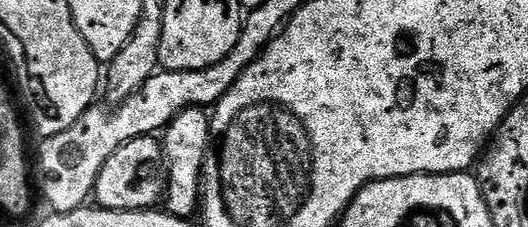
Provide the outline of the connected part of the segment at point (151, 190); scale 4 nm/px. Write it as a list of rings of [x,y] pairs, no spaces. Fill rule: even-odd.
[[[155,137],[131,138],[106,160],[96,181],[95,205],[101,210],[147,210],[166,194],[164,147]],[[156,141],[156,142],[155,142]]]

